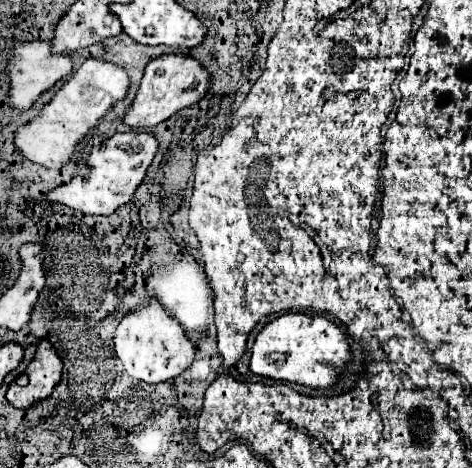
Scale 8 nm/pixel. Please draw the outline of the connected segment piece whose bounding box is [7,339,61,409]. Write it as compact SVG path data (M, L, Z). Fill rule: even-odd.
M47 339L39 341L35 357L27 365L25 375L29 377L29 383L25 387L19 387L13 381L7 389L7 401L19 409L27 409L35 401L49 397L61 379L61 359Z

